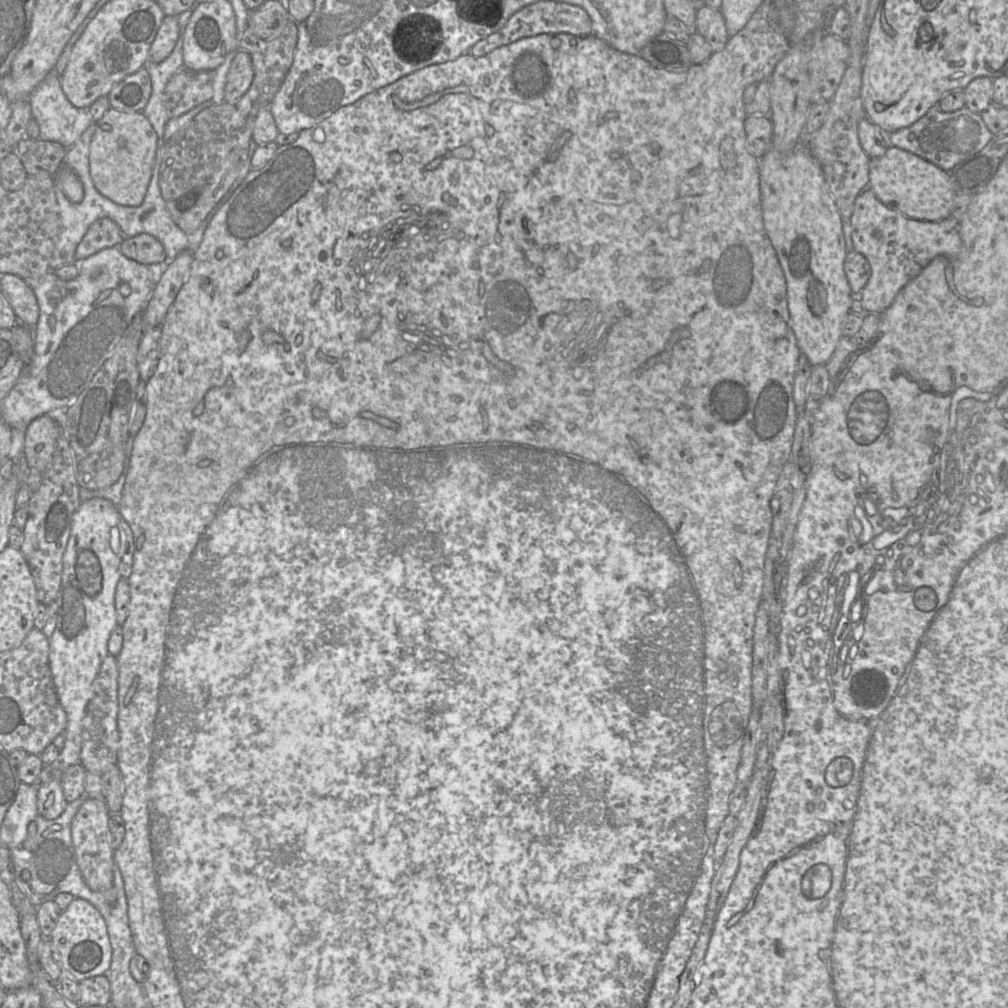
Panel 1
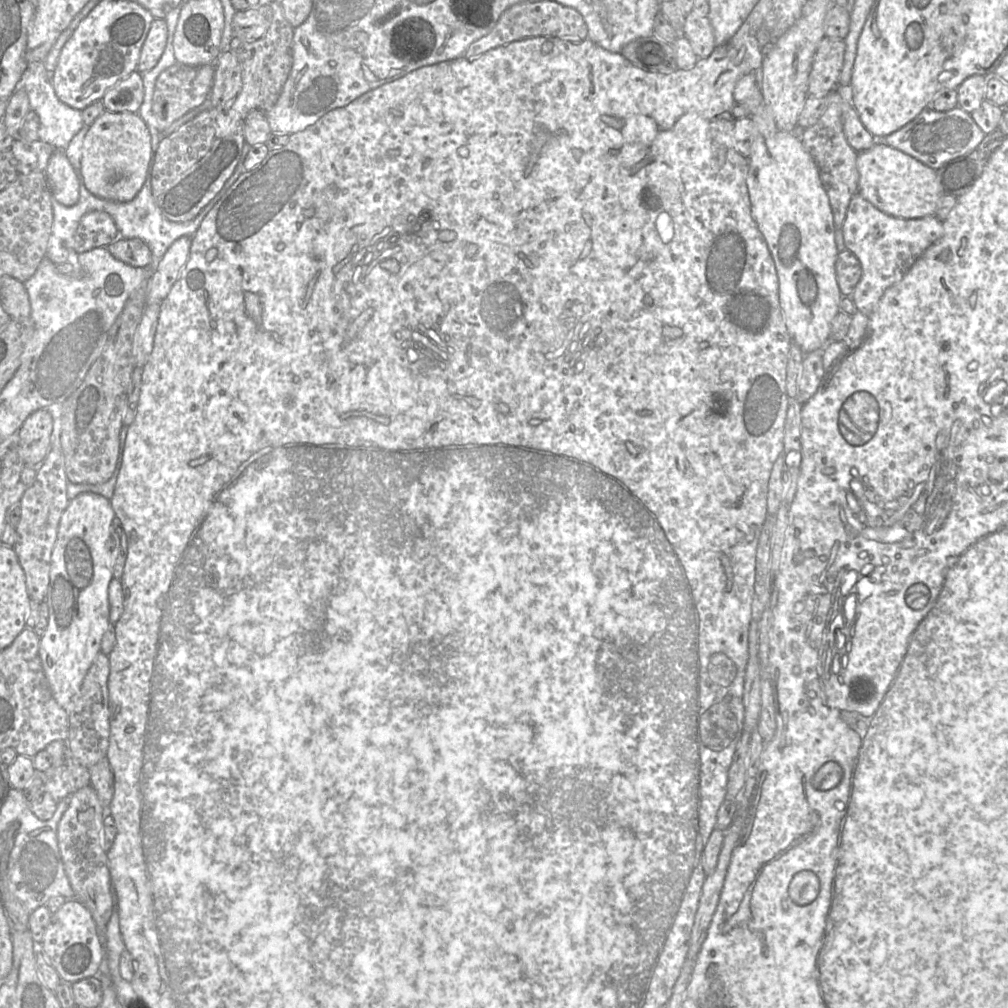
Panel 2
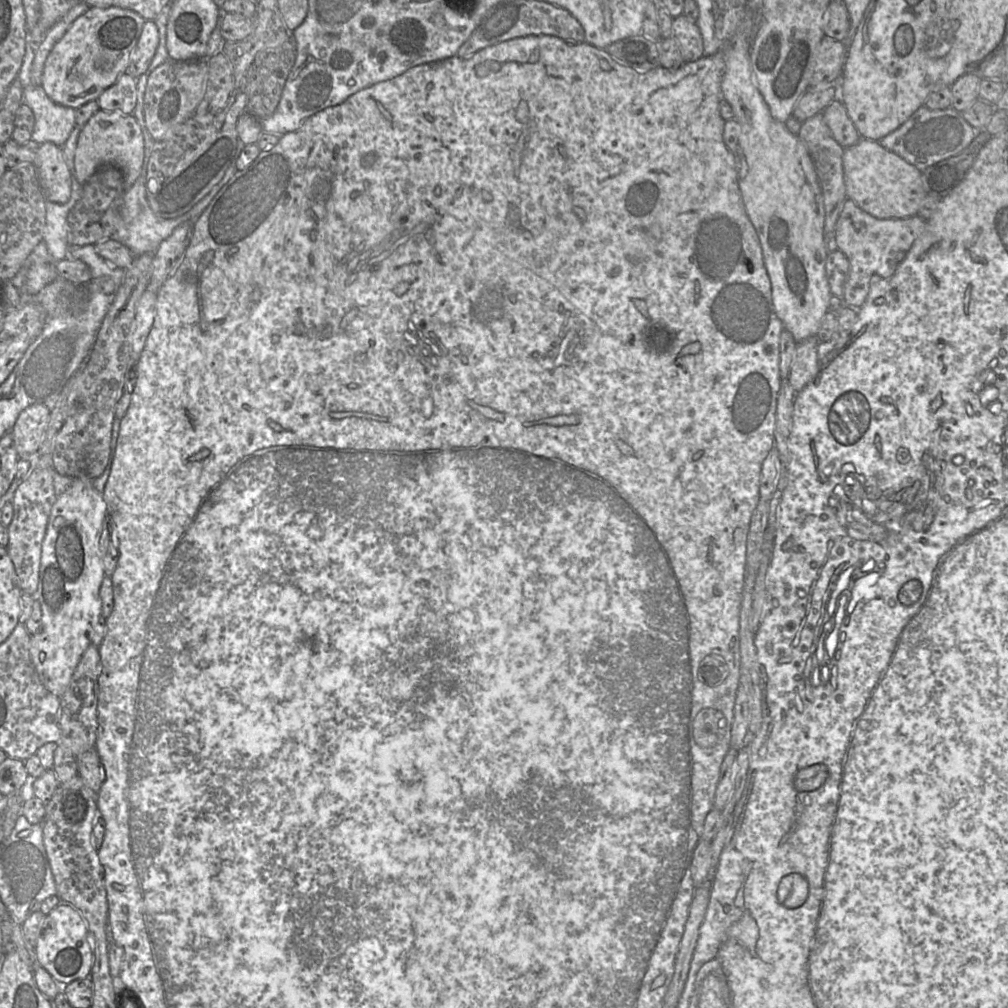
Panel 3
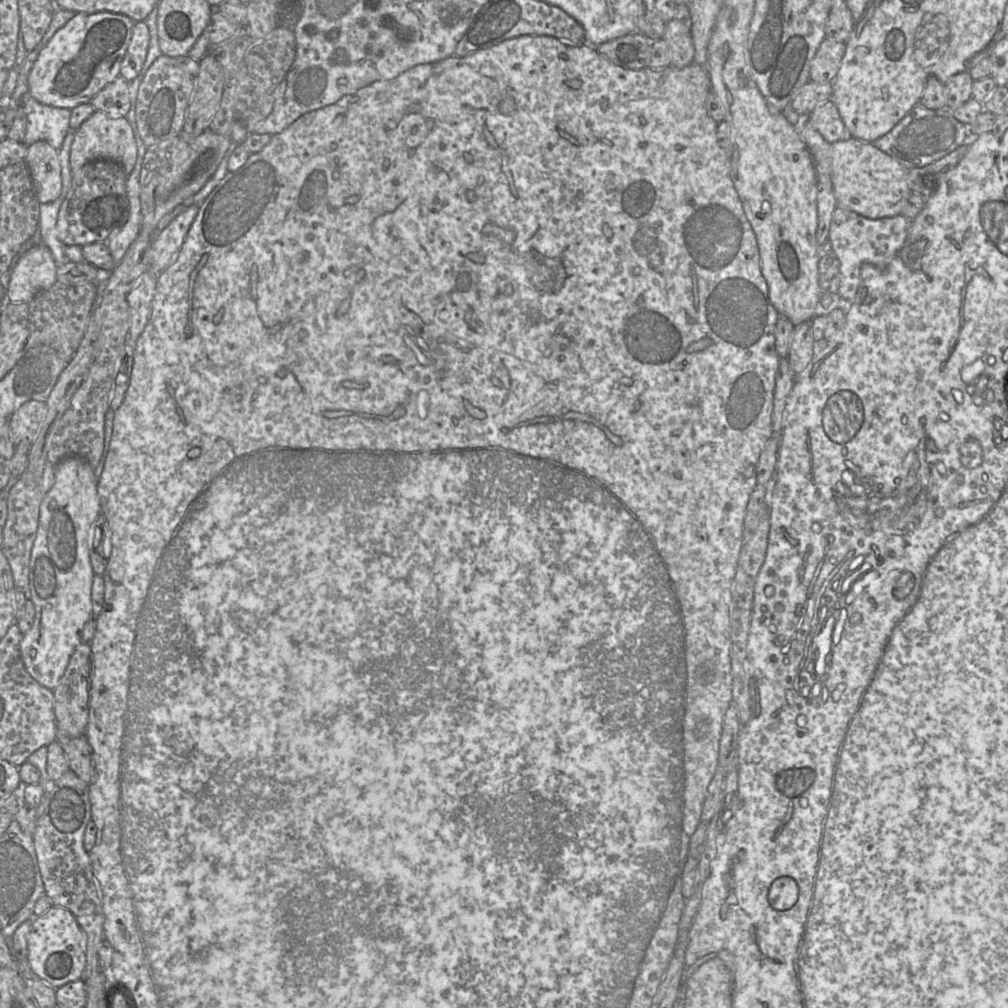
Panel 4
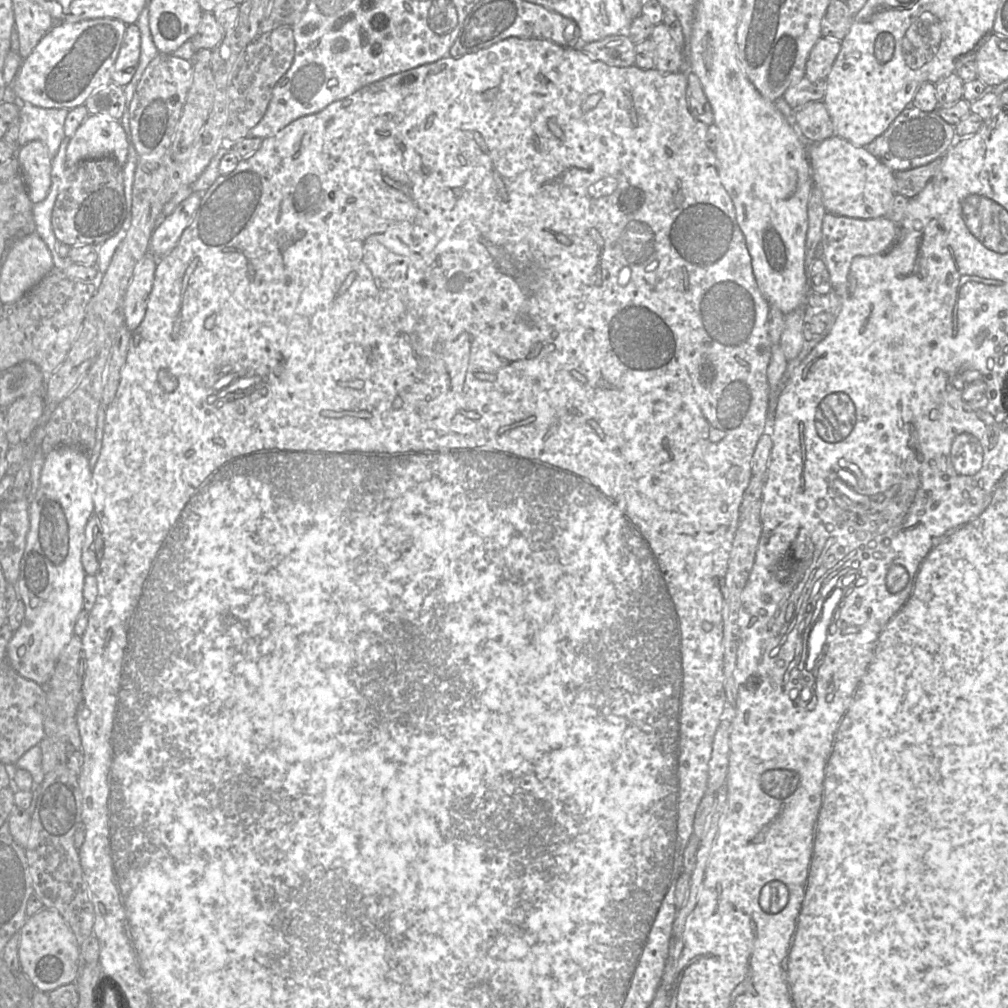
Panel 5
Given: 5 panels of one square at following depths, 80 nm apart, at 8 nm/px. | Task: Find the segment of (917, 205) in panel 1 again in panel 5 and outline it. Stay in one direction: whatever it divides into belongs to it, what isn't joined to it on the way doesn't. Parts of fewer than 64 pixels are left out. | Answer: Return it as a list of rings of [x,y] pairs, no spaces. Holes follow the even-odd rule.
[[[836,135],[821,142],[808,143],[811,144],[806,149],[811,166],[813,184],[821,193],[823,205],[827,213],[858,219],[885,217],[896,195],[895,171],[892,171],[879,161],[865,147],[858,147]]]

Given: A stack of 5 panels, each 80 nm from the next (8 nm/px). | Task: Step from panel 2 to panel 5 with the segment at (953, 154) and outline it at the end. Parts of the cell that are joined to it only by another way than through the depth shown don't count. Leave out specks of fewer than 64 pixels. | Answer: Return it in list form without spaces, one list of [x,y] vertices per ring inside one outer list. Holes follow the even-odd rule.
[[[909,105],[882,135],[865,148],[892,171],[905,171],[942,159],[955,141],[955,127],[936,111],[925,112]]]

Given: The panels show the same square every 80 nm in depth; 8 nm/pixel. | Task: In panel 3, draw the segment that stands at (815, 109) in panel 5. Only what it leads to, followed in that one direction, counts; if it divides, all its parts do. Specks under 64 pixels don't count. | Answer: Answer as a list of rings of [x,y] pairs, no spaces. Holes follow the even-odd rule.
[[[840,99],[831,102],[821,113],[834,139],[843,147],[856,144],[861,136]]]

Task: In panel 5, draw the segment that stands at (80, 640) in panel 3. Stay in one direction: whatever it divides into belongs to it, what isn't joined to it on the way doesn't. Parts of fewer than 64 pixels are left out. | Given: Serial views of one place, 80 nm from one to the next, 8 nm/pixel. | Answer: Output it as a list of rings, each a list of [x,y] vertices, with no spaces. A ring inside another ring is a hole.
[[[59,446],[46,455],[40,485],[30,502],[30,528],[20,563],[19,577],[14,587],[25,606],[25,618],[14,631],[8,644],[8,658],[22,677],[47,685],[54,673],[58,658],[74,634],[76,620],[83,609],[83,585],[86,573],[81,556],[85,527],[95,514],[93,475],[89,457],[77,446]]]

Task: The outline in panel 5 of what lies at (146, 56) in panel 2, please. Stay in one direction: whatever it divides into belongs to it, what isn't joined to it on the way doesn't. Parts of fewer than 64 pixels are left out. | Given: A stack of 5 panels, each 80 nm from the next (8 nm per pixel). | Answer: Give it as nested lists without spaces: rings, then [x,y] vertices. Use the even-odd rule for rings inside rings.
[[[135,23],[127,25],[124,39],[111,74],[113,83],[124,87],[134,76],[140,58],[141,36]]]

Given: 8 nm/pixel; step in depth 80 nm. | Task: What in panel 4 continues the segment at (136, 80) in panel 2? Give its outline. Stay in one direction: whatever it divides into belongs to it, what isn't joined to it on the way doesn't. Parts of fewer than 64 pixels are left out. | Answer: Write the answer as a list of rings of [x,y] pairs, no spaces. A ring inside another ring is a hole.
[[[117,77],[90,101],[95,111],[125,117],[130,110],[129,82]]]

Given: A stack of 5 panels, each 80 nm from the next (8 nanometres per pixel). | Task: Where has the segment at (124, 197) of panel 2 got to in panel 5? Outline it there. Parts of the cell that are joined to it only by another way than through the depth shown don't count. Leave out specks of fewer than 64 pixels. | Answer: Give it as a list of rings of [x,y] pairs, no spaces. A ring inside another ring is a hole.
[[[90,114],[70,138],[66,149],[67,165],[112,157],[123,167],[130,145],[129,136],[119,120],[102,114]]]

